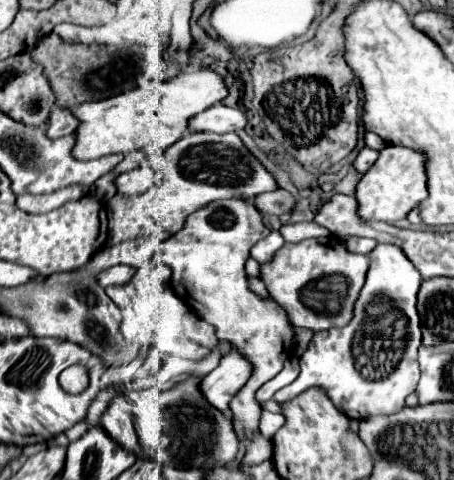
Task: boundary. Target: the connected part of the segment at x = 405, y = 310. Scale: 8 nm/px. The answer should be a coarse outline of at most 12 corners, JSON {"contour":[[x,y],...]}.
{"contour":[[369,254],[343,328],[317,332],[289,402],[321,388],[351,420],[395,414],[419,382],[421,274]]}

